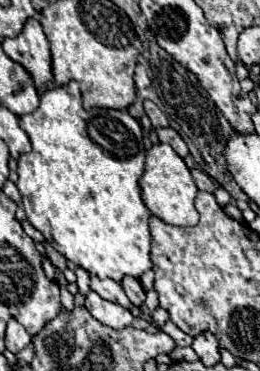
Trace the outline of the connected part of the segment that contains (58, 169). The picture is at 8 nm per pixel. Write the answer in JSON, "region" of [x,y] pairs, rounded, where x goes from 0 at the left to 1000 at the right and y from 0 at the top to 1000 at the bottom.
{"region":[[[265,218],[258,229],[188,240],[173,251],[158,251],[158,278],[127,305],[81,310],[73,315],[73,337],[81,348],[112,364],[119,375],[119,407],[73,418],[73,488],[65,488],[65,509],[81,515],[81,542],[88,542],[88,563],[104,580],[104,596],[173,633],[173,644],[235,682],[250,687],[265,704],[281,704],[288,714],[335,725],[350,741],[373,741],[381,752],[435,752],[435,757],[465,757],[481,741],[512,741],[535,747],[542,736],[558,736],[565,725],[581,725],[581,698],[573,698],[573,671],[581,671],[581,628],[573,628],[573,563],[558,558],[550,536],[542,536],[542,504],[535,504],[535,477],[558,461],[558,396],[550,396],[550,353],[527,321],[512,321],[488,294],[319,294],[312,283],[312,245],[304,245],[304,224],[296,218]]]}

